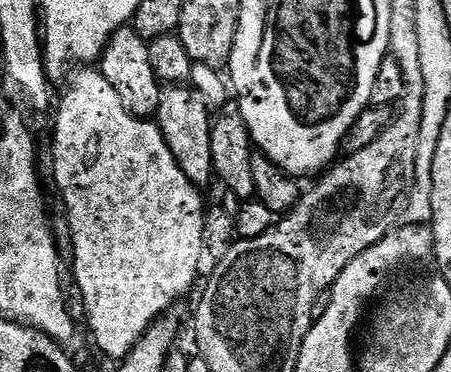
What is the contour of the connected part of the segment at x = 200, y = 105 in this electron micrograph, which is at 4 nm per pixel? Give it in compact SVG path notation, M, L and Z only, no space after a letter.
M188 84L162 88L155 120L171 155L175 155L179 163L179 171L183 171L183 175L187 175L187 179L191 179L191 183L195 186L205 187L209 180L212 182L215 177L211 159L213 117L211 106L203 99L200 91Z

